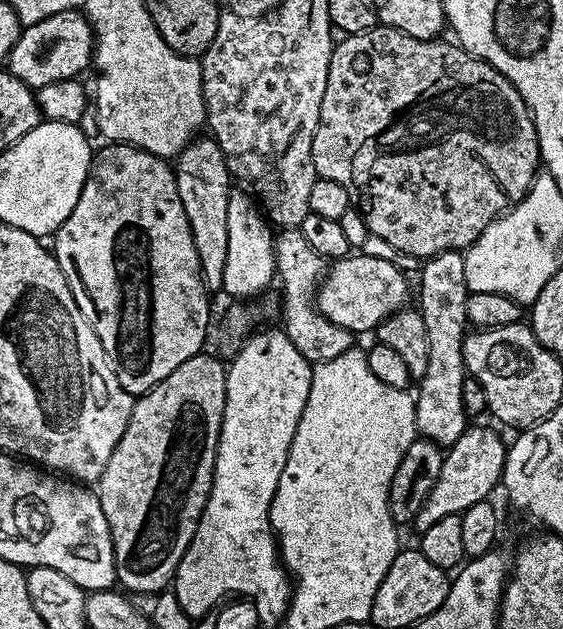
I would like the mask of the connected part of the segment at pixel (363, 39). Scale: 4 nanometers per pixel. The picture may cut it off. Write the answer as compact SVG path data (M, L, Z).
M376 24L372 30L365 32L357 32L356 34L348 34L340 37L334 43L331 59L329 60L329 80L325 84L325 96L321 100L321 116L317 120L317 132L313 136L313 164L315 165L315 173L318 177L325 180L337 180L337 184L341 184L341 188L345 188L345 192L349 192L354 209L358 210L359 214L365 220L367 225L367 233L371 236L379 236L386 243L391 244L393 248L400 251L402 254L407 254L416 260L426 260L432 258L435 254L440 254L446 250L457 250L460 252L466 251L468 246L471 246L479 239L481 232L485 232L485 228L501 214L506 214L512 206L516 206L519 201L524 198L529 192L529 188L535 182L535 175L540 173L541 159L539 156L539 145L537 144L537 128L531 119L531 110L525 104L525 100L521 96L521 92L517 92L517 88L513 88L513 84L501 72L497 72L497 68L493 68L485 60L474 58L474 56L462 46L454 41L443 42L444 40L436 40L433 38L414 38L405 32L401 32L392 26Z

